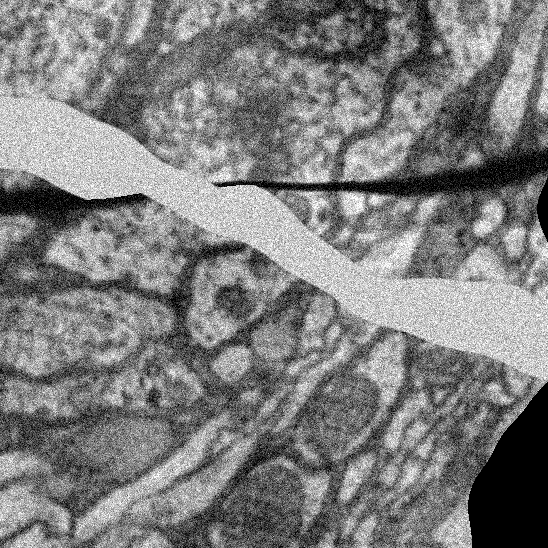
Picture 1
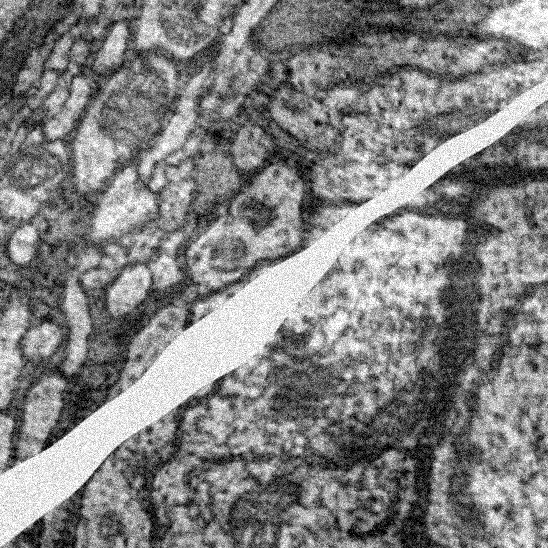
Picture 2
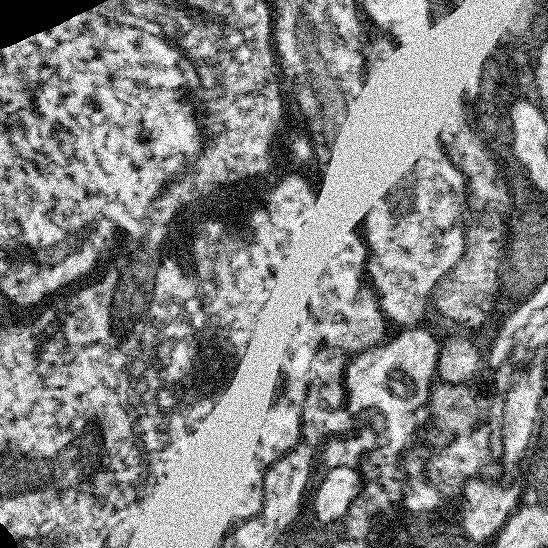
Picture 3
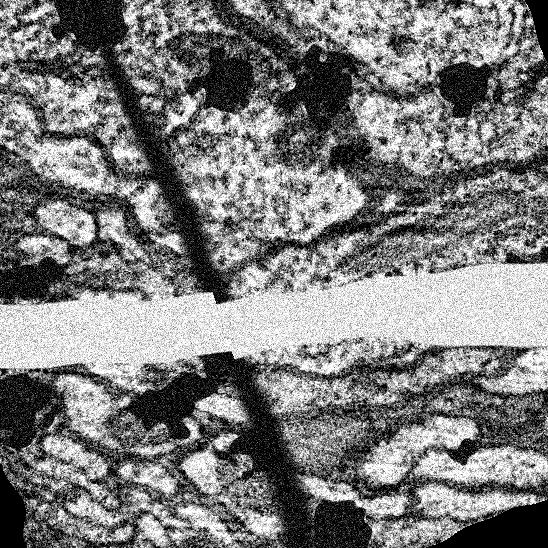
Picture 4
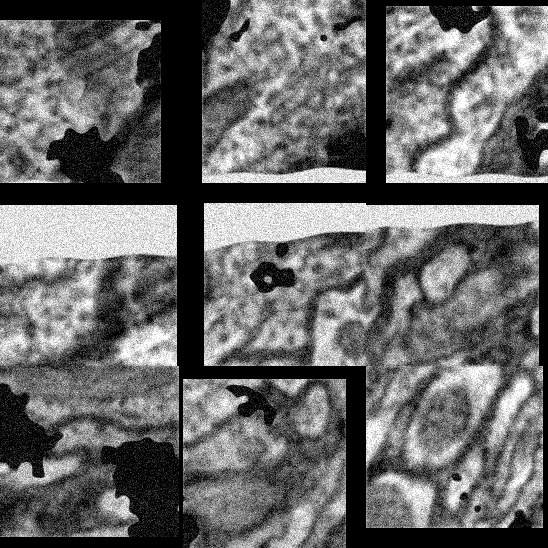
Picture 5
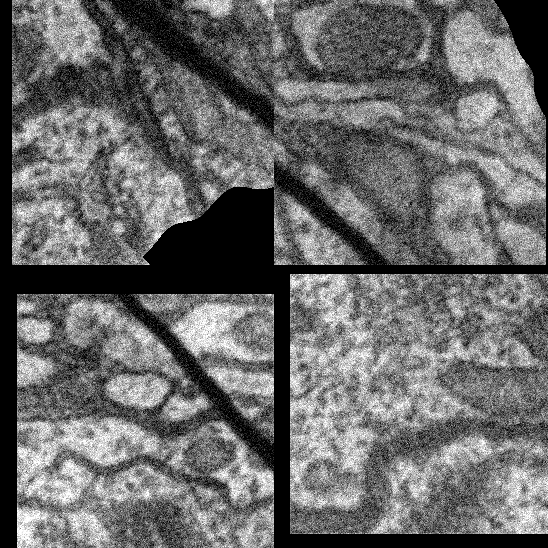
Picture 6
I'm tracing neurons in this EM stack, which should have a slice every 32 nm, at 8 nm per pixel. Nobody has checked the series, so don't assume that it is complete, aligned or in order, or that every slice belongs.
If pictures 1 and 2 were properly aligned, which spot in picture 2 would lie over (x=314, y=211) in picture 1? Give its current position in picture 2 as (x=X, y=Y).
(x=205, y=260)

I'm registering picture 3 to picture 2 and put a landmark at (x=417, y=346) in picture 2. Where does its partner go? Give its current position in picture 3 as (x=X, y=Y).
(x=213, y=274)

